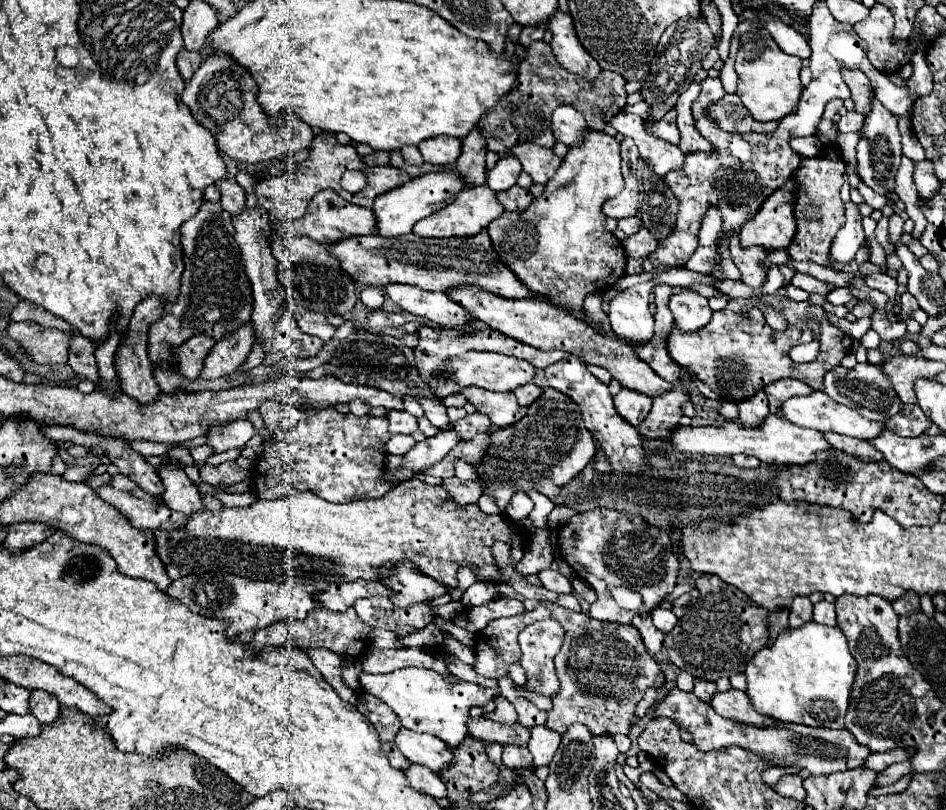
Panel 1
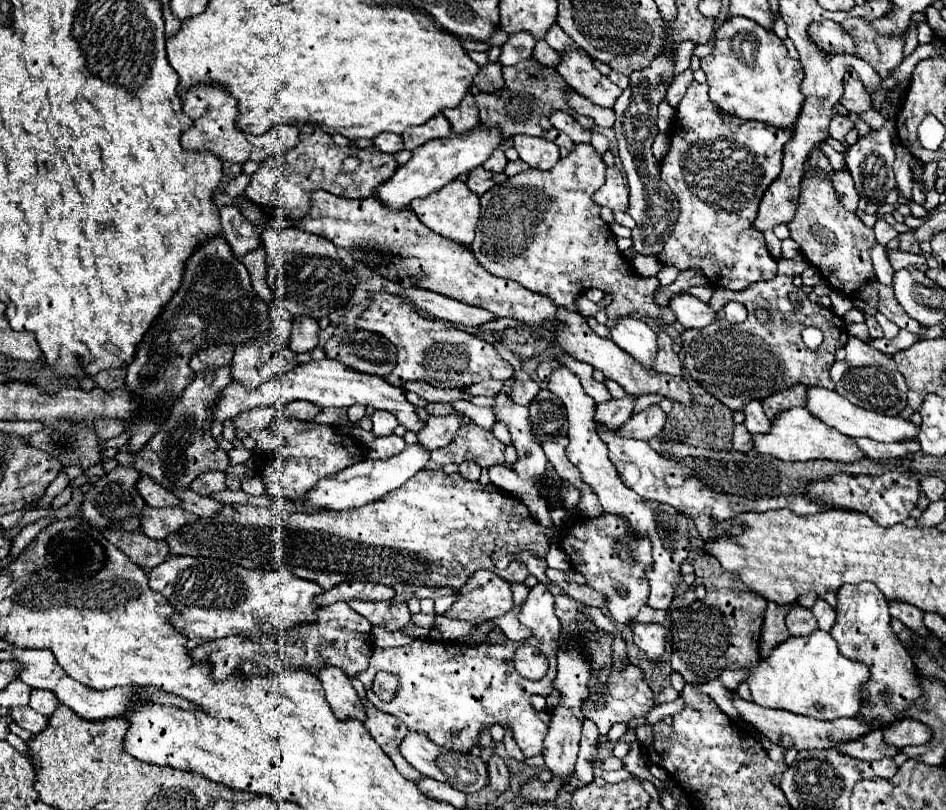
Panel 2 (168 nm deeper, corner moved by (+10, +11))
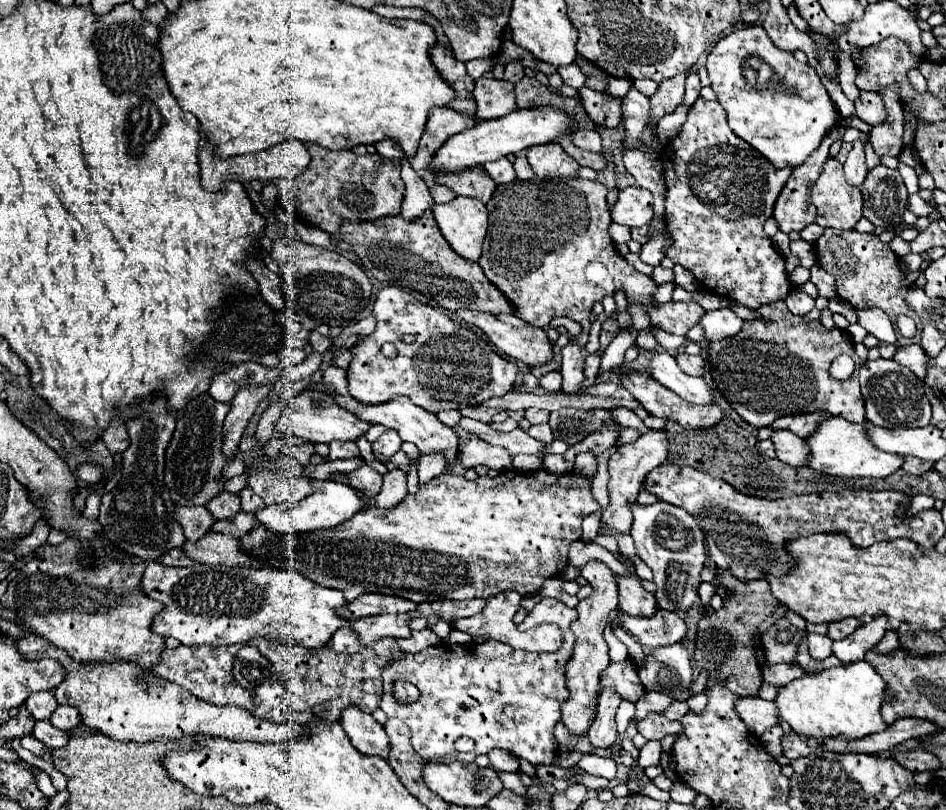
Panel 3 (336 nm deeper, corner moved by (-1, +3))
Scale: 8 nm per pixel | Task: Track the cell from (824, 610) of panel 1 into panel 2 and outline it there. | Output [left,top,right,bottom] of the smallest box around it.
[811,599,837,631]

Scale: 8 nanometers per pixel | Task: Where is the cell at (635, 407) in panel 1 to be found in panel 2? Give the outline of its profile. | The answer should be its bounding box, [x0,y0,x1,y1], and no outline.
[595,395,635,431]

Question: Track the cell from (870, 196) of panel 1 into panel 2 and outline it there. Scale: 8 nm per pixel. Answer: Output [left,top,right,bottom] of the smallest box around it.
[819,141,845,169]

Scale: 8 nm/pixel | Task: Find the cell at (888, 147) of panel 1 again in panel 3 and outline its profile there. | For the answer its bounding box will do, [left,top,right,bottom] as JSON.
[860,165,908,227]

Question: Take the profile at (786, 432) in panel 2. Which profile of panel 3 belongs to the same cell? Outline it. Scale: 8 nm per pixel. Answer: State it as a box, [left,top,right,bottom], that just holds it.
[804,417,902,477]

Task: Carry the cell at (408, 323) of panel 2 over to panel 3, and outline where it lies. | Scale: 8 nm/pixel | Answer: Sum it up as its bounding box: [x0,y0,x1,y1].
[348,287,518,413]

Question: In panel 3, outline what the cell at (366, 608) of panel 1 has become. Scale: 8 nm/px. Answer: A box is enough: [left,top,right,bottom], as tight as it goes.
[352,615,410,645]

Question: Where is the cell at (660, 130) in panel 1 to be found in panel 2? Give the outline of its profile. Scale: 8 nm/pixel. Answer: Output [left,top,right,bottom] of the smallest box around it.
[667,69,693,107]

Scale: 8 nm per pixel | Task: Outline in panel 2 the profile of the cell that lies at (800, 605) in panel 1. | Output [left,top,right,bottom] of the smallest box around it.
[787,605,817,637]

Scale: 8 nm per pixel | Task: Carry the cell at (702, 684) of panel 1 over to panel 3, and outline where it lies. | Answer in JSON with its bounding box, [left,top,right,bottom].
[736,697,778,735]

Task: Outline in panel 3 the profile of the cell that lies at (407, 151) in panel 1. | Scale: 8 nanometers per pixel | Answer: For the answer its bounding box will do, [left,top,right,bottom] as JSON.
[374,139,404,159]

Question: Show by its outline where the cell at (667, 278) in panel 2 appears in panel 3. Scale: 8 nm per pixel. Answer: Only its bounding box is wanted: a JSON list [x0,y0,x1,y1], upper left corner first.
[654,283,676,303]

